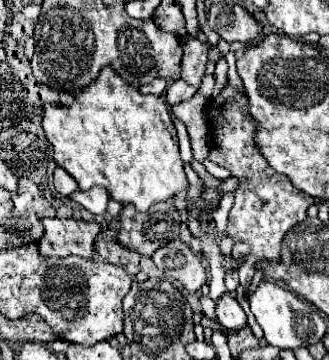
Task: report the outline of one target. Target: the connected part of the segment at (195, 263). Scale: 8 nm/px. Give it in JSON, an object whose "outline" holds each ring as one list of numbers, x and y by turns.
{"outline":[[171,240,153,254,155,266,167,276,183,284,185,290,197,292,207,282,207,268,199,256,195,256,187,242]]}

